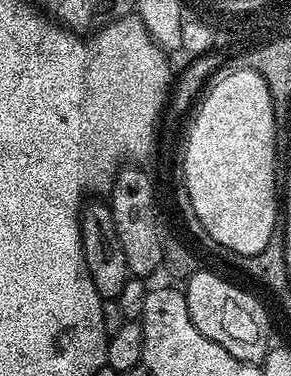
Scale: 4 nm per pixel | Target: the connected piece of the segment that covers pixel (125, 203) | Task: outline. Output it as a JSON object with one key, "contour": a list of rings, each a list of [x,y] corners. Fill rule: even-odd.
{"contour":[[[139,166],[119,168],[108,195],[110,213],[116,222],[120,246],[124,246],[124,258],[130,267],[130,275],[134,278],[147,278],[146,276],[163,267],[159,235],[156,234],[151,173]]]}

